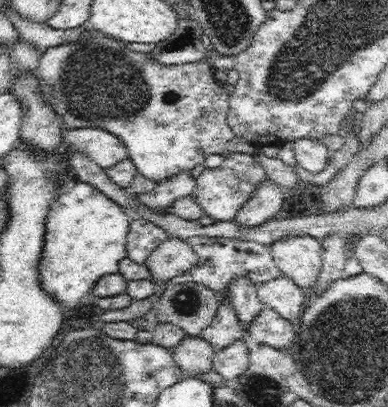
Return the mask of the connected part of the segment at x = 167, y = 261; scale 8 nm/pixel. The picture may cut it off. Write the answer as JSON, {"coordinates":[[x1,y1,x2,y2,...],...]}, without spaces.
{"coordinates":[[167,238,145,260,150,279,167,283,173,276,189,271,198,262,198,255,188,240]]}

